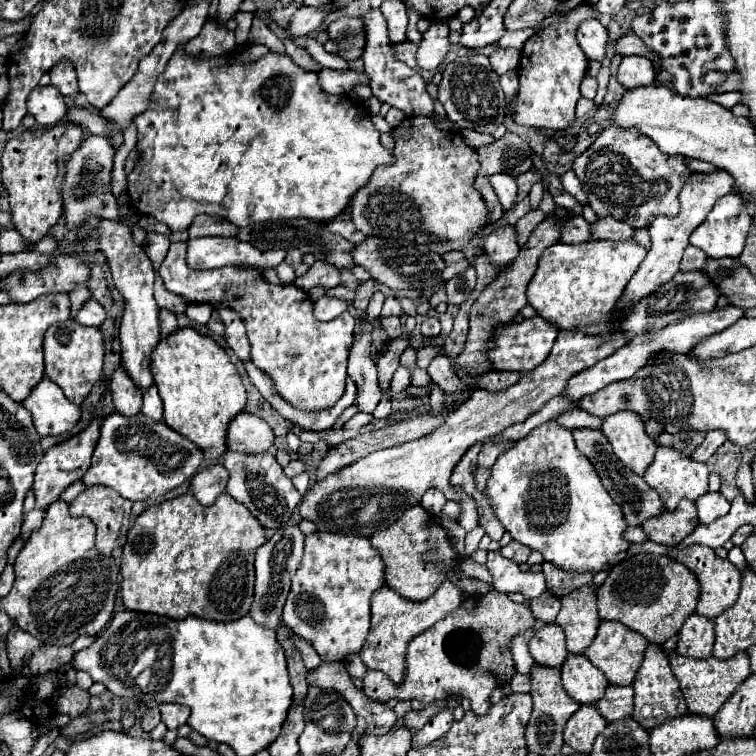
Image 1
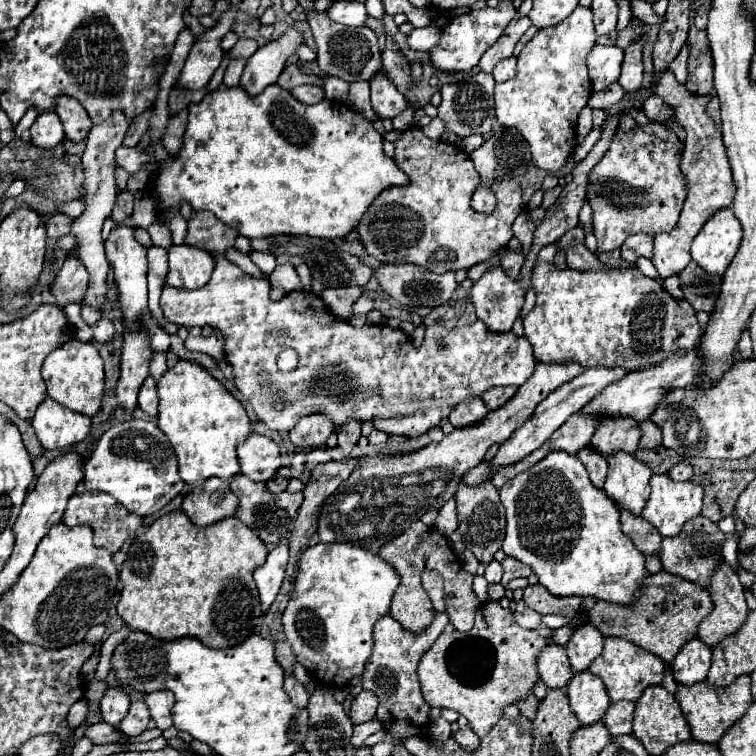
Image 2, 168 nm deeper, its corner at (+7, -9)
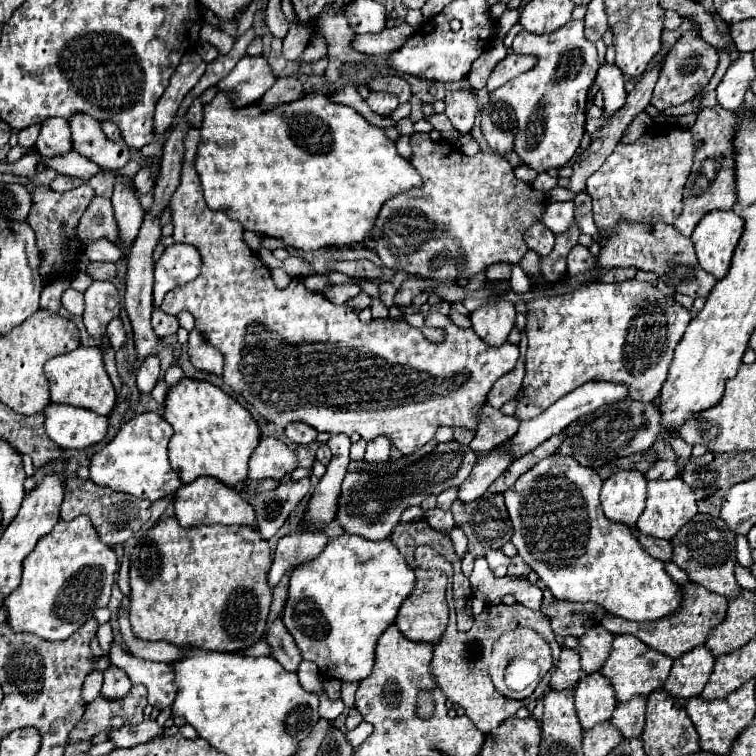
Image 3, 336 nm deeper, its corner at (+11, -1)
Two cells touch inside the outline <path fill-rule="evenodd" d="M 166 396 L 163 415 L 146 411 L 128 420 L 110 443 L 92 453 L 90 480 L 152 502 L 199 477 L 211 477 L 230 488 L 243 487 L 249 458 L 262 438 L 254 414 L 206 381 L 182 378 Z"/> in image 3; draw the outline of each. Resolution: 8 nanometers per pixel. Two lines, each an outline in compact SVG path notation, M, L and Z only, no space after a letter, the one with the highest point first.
M182 378L168 390L166 396L162 416L174 430L174 435L168 443L168 459L182 484L193 483L199 477L211 477L230 488L243 487L248 481L249 458L262 438L261 423L254 419L254 414L219 387L214 387L212 383L206 381Z
M146 411L128 420L110 443L92 453L88 465L90 480L113 491L152 502L174 494L182 487L182 482L168 459L168 443L173 435L173 427L158 413Z

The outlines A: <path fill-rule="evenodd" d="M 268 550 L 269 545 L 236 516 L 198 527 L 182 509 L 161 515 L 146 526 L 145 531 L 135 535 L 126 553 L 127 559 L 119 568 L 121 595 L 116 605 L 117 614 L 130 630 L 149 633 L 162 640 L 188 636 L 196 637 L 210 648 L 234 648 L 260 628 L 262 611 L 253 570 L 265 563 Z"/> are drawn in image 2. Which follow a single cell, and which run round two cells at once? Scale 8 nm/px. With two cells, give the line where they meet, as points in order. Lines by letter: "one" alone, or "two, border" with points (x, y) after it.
A: one

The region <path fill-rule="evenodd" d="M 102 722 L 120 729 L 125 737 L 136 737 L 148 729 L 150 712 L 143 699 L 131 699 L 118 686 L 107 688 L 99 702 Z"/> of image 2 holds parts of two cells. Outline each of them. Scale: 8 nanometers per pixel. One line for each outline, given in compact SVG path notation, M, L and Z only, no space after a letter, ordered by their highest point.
M118 686L107 688L99 702L102 722L118 728L118 725L128 714L132 702L133 699L130 698L130 695L124 689L120 689Z
M133 699L128 714L126 714L117 729L120 729L125 737L136 737L136 735L148 729L147 725L149 725L150 719L149 708L147 708L144 700Z

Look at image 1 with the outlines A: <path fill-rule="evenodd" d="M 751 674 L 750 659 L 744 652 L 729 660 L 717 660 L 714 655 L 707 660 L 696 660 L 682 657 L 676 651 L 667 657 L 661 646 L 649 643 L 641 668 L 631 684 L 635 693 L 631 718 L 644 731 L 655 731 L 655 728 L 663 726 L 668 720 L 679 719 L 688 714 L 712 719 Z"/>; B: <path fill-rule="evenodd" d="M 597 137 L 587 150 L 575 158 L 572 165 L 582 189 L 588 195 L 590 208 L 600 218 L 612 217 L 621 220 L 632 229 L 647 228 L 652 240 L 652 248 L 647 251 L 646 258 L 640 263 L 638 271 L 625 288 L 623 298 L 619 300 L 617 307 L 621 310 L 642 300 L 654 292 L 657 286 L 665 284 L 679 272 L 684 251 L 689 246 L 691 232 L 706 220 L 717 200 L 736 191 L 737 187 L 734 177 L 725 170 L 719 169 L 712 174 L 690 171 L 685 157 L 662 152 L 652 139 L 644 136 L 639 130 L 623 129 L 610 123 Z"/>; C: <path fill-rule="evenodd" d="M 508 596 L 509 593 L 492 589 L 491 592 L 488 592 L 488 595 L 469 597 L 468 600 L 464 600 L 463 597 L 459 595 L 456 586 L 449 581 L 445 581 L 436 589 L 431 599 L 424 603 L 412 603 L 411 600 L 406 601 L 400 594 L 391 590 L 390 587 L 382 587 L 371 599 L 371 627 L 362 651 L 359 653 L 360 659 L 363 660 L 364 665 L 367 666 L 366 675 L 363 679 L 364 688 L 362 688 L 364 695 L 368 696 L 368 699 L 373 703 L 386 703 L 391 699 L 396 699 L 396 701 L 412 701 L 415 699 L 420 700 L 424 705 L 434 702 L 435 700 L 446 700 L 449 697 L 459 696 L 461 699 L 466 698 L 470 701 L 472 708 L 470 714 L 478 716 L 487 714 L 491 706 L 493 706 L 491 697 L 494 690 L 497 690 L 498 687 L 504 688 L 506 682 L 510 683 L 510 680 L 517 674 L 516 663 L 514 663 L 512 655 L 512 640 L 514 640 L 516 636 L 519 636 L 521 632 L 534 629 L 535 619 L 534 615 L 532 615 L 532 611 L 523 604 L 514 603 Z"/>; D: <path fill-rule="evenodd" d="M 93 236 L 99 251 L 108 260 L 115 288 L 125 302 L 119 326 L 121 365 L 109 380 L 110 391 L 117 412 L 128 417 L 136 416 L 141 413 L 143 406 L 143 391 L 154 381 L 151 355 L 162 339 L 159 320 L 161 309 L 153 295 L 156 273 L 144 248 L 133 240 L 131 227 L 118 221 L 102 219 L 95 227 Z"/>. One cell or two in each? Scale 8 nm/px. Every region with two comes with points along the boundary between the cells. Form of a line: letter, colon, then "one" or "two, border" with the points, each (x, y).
A: two, border (669, 657), (668, 662), (671, 672), (679, 683), (679, 689), (685, 699), (689, 713)
B: two, border (692, 172), (678, 192), (678, 212), (673, 218), (658, 215), (648, 228)
C: two, border (464, 600), (408, 643), (404, 679), (400, 684), (393, 683), (379, 670), (367, 669)
D: two, border (121, 364), (129, 377), (142, 391)

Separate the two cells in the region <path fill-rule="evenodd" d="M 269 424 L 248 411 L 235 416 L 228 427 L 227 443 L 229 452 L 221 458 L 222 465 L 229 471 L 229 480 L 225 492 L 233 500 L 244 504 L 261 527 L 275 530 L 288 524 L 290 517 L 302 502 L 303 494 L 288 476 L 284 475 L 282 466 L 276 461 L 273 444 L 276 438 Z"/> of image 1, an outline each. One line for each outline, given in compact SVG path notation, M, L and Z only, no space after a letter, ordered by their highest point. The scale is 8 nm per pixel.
M248 411L235 416L228 427L227 443L229 451L245 455L263 455L273 449L275 433L269 424Z
M276 449L264 452L263 455L245 455L229 451L221 458L222 465L229 471L229 480L225 492L233 500L244 504L261 527L275 530L288 524L290 517L302 502L303 494L288 476L284 475L282 466L276 461Z

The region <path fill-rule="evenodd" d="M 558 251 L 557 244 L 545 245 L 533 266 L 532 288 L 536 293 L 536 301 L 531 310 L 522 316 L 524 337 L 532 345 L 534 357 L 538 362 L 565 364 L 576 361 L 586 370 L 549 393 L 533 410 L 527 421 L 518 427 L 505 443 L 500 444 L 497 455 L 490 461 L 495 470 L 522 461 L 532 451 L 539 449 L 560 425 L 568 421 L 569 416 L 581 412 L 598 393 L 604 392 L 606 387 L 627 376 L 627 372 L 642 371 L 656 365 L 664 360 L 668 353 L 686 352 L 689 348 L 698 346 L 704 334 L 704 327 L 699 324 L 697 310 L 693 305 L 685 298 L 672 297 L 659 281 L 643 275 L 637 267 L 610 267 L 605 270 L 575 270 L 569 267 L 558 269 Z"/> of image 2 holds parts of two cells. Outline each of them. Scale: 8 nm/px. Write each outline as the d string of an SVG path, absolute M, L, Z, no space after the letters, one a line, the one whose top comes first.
M550 243L541 248L538 254L537 261L532 269L532 288L536 293L536 301L529 312L522 316L524 327L524 337L527 338L529 344L533 347L533 354L535 359L540 363L557 363L565 364L569 361L576 361L582 365L582 368L593 368L602 366L604 368L623 368L626 372L637 372L647 369L652 365L660 363L664 360L668 353L672 352L686 352L689 348L698 346L701 343L701 338L704 334L704 327L699 324L697 320L697 310L693 305L684 299L675 299L669 294L669 291L651 277L647 277L639 271L637 267L632 269L619 269L619 267L605 268L605 270L575 270L573 268L565 267L565 269L558 269L557 244Z
M598 366L586 368L585 372L581 372L577 377L559 386L556 391L549 393L549 396L537 405L537 408L533 410L533 414L527 418L527 421L521 427L515 430L505 443L500 444L497 455L490 461L493 468L499 470L522 461L524 457L528 457L532 451L539 449L541 445L545 444L545 441L549 440L549 436L557 431L560 425L564 425L565 421L568 421L569 416L572 416L573 413L581 412L589 401L597 397L598 393L604 392L606 387L625 376L627 376L626 369Z

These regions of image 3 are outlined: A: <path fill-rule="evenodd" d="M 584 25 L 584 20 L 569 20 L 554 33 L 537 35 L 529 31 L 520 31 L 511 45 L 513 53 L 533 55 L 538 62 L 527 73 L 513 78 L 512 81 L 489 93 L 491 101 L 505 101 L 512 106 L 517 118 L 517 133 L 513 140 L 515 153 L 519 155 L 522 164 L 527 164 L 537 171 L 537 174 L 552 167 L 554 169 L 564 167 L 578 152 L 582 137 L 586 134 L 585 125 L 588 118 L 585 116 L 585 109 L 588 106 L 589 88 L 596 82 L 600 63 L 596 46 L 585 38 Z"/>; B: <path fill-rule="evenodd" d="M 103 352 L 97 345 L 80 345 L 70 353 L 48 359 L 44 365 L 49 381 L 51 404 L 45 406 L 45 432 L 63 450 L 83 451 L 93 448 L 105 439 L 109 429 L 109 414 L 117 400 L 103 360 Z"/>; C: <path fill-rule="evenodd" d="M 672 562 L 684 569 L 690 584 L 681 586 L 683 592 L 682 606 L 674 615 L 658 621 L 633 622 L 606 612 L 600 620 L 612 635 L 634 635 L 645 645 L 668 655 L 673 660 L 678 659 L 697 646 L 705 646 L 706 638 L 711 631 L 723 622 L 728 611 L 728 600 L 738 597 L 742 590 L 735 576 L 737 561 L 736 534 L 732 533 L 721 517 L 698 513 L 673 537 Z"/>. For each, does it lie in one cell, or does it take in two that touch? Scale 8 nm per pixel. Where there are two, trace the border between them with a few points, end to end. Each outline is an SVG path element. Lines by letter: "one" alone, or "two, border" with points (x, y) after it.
A: one
B: two, border (51, 403), (56, 402), (80, 406), (107, 416)
C: two, border (691, 582), (721, 594), (727, 600)

